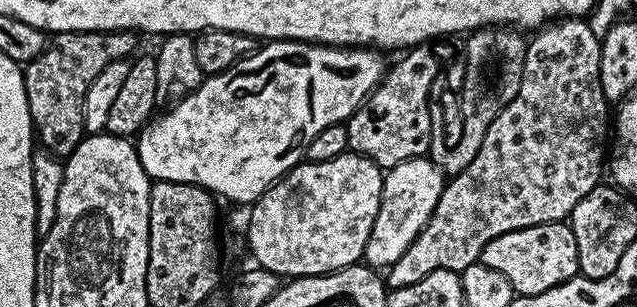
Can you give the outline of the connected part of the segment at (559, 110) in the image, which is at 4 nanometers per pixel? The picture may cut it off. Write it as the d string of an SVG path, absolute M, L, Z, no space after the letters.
M565 16L539 27L526 42L526 60L522 68L522 84L518 84L518 96L514 96L514 100L510 100L510 104L506 104L502 108L502 112L498 112L494 124L490 124L490 128L486 128L486 140L482 140L482 148L478 148L478 156L474 156L474 160L470 160L470 164L463 172L451 175L447 179L442 196L438 200L430 220L424 225L422 232L418 232L418 236L412 241L410 248L406 248L406 252L402 252L402 256L398 256L398 260L394 260L394 264L387 267L387 289L394 291L398 288L410 288L410 284L418 284L418 280L430 276L430 272L465 270L470 264L479 262L482 248L486 248L486 244L490 244L490 240L494 240L494 236L514 232L518 228L530 228L534 224L565 221L571 215L572 209L578 204L578 200L585 198L601 181L600 173L603 170L605 173L606 147L610 142L610 110L608 114L608 109L610 109L610 103L602 92L602 80L600 79L600 39L594 36L587 21L584 18Z

